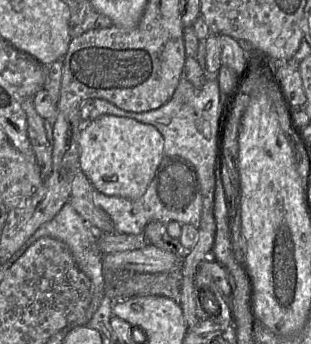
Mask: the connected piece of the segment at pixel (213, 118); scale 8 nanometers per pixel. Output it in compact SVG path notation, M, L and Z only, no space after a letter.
M183 70L183 73L182 73L181 78L180 78L179 83L178 83L178 86L175 89L175 91L174 91L172 97L169 99L169 101L167 101L161 107L159 107L159 108L157 108L155 110L147 111L147 112L125 111L125 110L120 109L119 107L117 107L116 105L114 105L113 103L111 103L111 102L109 102L107 100L99 99L99 98L95 98L93 100L94 100L93 101L94 109L90 113L90 119L91 120L93 120L95 118L98 118L98 117L100 117L102 115L115 115L115 116L119 116L119 117L133 118L133 119L135 119L135 120L137 120L139 122L142 122L142 123L145 123L145 124L150 124L150 125L156 127L158 129L158 131L162 134L163 139L164 139L164 155L167 155L167 156L180 156L180 157L185 158L189 162L191 162L192 165L194 166L194 168L196 170L196 173L197 173L197 176L198 176L202 197L208 195L209 193L213 193L213 201L214 201L215 164L216 164L216 162L215 162L215 154L217 154L218 133L219 133L219 130L220 130L220 126L222 124L223 109L224 109L224 103L221 105L220 88L219 88L218 79L211 80L211 81L206 81L202 88L196 88L184 76L184 70Z

